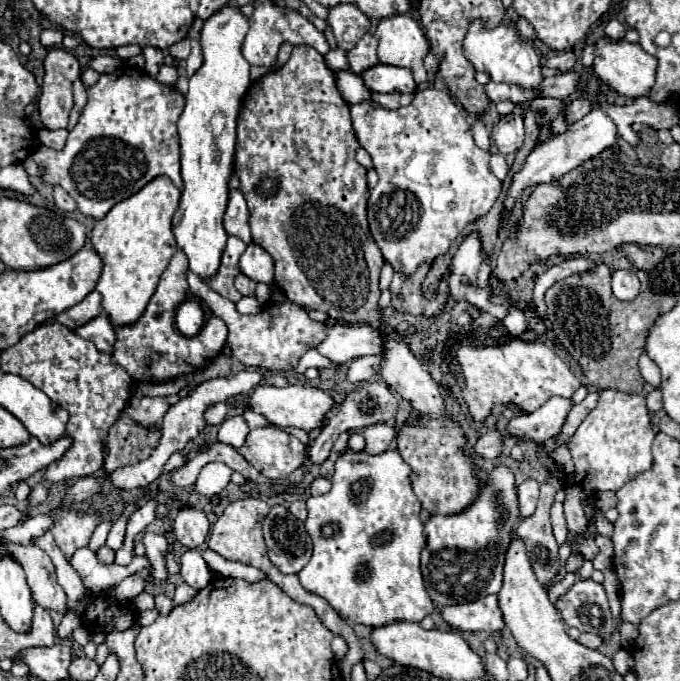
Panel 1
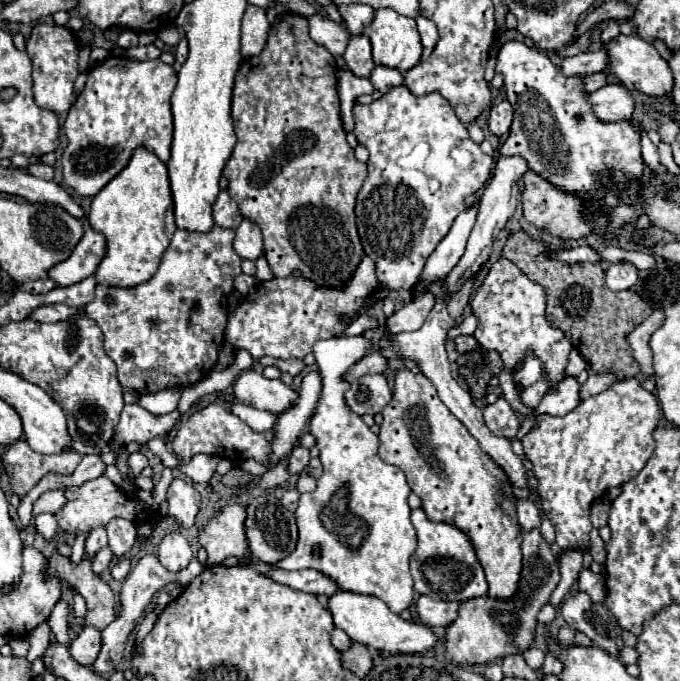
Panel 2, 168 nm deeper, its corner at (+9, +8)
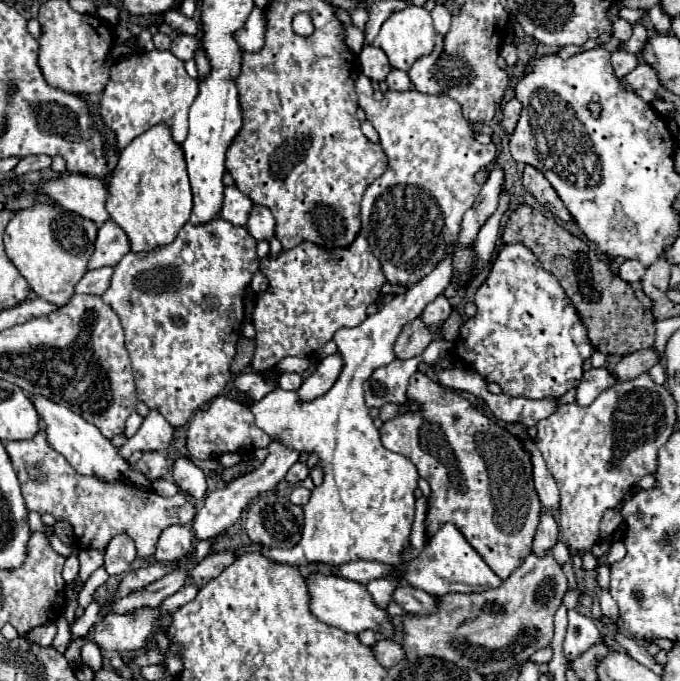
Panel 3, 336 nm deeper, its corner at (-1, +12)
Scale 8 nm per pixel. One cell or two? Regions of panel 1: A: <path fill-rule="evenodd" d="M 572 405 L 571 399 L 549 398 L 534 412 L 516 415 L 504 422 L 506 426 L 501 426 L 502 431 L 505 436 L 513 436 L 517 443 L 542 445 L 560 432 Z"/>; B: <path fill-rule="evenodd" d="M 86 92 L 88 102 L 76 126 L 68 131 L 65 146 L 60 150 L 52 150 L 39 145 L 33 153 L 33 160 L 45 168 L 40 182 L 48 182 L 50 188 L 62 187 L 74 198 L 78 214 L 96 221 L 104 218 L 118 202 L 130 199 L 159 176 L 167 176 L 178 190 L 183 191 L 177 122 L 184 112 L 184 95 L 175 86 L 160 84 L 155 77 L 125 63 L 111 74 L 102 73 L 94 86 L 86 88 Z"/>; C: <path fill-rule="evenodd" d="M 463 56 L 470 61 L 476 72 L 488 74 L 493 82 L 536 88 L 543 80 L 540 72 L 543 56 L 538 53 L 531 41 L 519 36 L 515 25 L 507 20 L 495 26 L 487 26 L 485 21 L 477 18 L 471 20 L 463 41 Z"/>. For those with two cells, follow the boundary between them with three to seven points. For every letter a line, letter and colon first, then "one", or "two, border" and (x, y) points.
A: one
B: one
C: one

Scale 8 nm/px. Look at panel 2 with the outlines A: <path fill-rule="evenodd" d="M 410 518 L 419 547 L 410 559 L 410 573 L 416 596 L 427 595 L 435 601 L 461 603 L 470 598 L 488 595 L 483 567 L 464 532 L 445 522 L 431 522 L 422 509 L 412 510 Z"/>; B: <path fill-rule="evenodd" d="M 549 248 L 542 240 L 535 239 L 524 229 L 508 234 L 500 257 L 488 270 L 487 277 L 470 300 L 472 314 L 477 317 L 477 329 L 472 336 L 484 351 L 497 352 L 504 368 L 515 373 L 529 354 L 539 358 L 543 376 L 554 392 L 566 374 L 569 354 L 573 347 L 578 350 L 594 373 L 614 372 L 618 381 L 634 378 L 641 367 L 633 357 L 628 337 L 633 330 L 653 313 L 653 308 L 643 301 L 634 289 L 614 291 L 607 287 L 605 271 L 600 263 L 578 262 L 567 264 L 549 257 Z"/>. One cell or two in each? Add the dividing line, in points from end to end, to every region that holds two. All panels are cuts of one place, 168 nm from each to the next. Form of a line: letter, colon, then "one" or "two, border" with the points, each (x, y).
A: one
B: two, border (502, 257), (510, 259), (544, 290), (546, 316), (566, 335), (574, 346)

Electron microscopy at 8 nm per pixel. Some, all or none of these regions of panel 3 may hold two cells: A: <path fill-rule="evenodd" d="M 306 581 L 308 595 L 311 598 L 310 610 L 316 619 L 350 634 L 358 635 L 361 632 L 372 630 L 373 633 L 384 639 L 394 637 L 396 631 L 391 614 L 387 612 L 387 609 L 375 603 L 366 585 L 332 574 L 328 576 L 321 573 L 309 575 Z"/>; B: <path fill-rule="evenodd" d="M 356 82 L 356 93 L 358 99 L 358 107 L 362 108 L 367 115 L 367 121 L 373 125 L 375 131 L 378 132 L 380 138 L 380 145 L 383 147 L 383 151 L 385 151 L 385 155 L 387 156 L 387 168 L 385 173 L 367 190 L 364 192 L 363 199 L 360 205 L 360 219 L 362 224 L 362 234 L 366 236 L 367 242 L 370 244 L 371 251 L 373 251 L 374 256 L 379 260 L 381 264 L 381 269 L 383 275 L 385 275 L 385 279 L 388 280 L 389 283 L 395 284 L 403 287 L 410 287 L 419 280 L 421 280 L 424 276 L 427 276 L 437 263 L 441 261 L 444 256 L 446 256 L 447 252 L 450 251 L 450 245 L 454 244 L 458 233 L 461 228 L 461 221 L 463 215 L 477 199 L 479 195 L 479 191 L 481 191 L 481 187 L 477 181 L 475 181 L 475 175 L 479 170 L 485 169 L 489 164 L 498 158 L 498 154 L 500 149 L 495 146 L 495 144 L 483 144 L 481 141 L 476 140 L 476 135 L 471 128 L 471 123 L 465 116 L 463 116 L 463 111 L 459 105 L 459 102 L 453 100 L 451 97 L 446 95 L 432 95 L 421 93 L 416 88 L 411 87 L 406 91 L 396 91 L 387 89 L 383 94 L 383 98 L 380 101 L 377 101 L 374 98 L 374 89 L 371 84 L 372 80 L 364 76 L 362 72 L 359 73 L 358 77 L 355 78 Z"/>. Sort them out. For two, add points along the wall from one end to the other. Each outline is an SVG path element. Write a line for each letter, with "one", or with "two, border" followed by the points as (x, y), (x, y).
A: one
B: one

